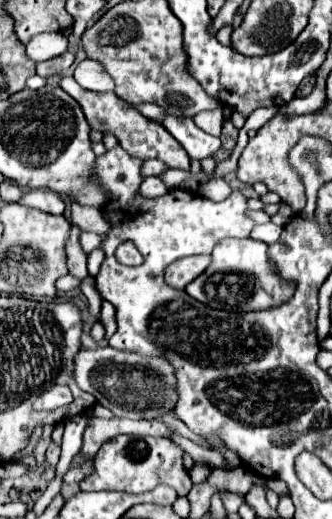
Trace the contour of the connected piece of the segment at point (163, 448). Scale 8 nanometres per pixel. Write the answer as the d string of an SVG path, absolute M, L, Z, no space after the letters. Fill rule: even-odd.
M118 435L106 441L96 457L96 473L86 477L80 483L82 491L128 491L142 493L150 491L156 485L164 483L176 489L178 497L188 495L192 489L192 481L188 471L182 465L184 451L168 439L162 437L134 437L134 435Z

